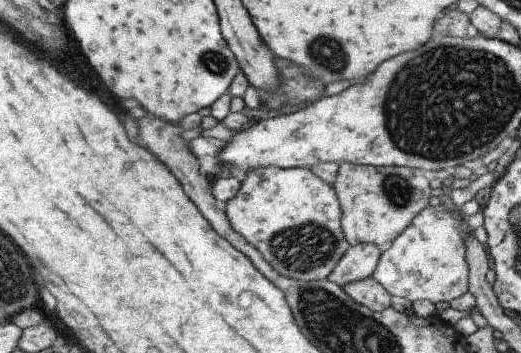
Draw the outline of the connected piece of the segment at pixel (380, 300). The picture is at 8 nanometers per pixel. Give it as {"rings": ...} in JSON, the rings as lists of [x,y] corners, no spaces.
{"rings":[[[373,277],[351,282],[344,286],[344,289],[358,303],[375,312],[381,312],[393,304],[391,294],[385,290],[383,284],[377,282]]]}

